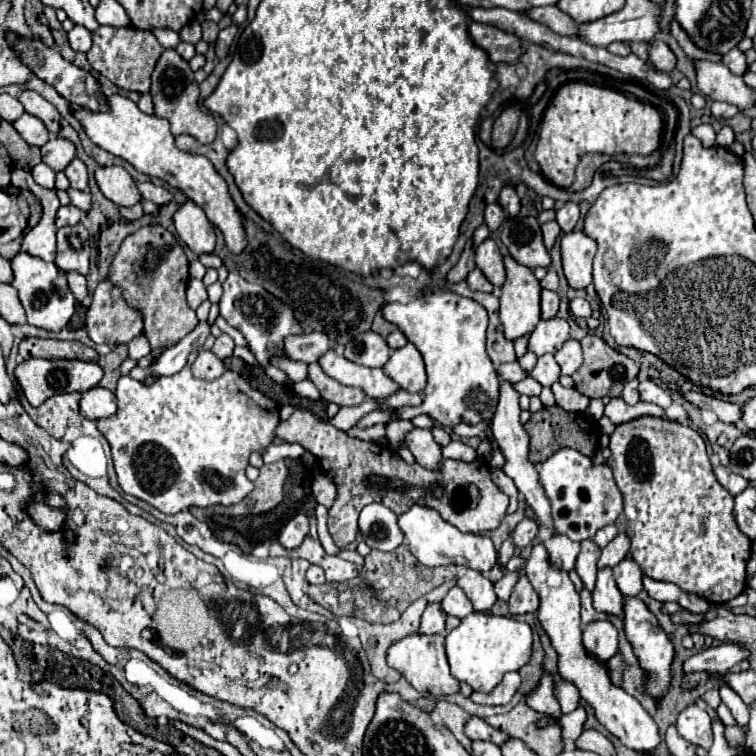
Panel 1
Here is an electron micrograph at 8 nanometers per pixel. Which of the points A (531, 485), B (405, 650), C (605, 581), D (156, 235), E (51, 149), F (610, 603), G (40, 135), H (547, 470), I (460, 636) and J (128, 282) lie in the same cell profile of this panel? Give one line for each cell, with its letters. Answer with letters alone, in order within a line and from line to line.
A
B
C F
D J
E
G
H
I

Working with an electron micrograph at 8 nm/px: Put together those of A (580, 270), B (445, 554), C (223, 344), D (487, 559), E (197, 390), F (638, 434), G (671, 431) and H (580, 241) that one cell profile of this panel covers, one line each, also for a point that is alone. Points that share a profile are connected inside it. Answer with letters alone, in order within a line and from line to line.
A H
B D
C
E
F G

